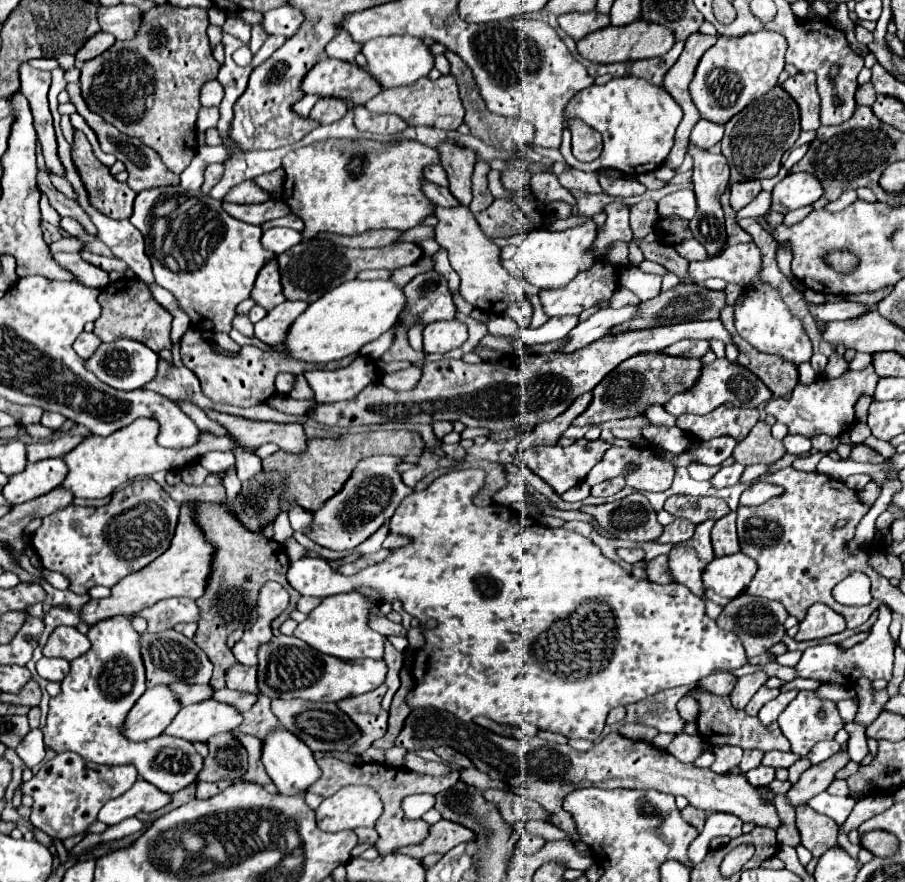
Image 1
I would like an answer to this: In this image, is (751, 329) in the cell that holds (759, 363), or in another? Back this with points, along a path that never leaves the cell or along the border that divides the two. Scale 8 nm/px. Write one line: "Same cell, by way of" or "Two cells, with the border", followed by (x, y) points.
Two cells, with the border (734, 306), (734, 325), (737, 334), (742, 339), (745, 339), (752, 347), (755, 347), (762, 353), (783, 357), (786, 361), (791, 361), (798, 366)

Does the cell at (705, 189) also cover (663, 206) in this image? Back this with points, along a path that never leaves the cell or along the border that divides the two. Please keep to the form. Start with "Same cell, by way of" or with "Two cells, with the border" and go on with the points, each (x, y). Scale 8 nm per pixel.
Two cells, with the border (689, 221), (690, 219), (693, 219), (695, 217), (697, 211), (696, 196), (693, 189)

